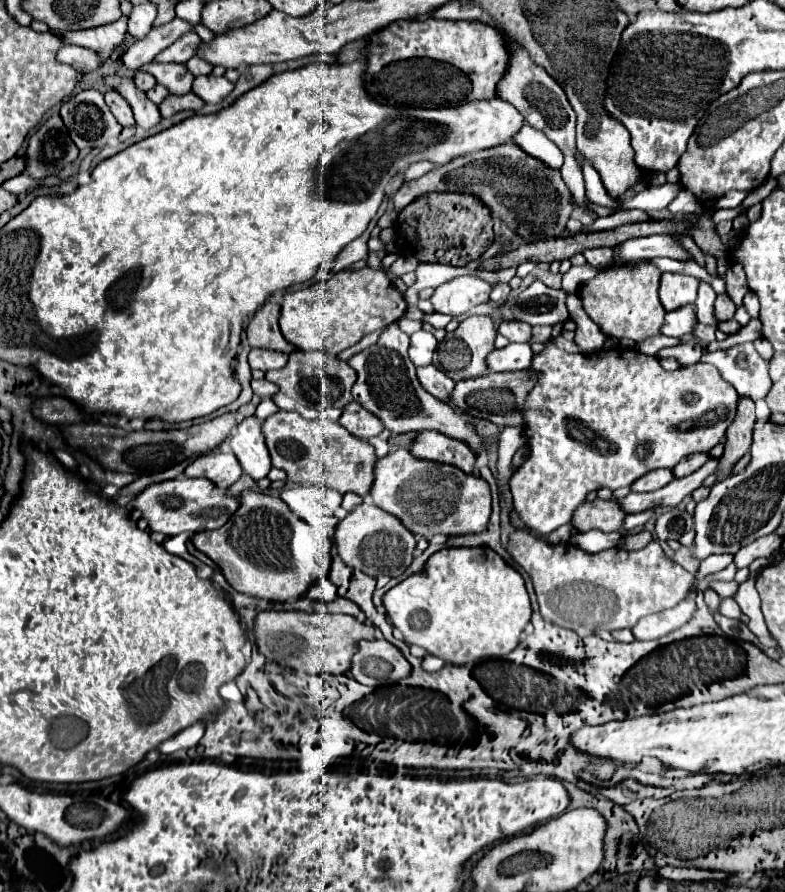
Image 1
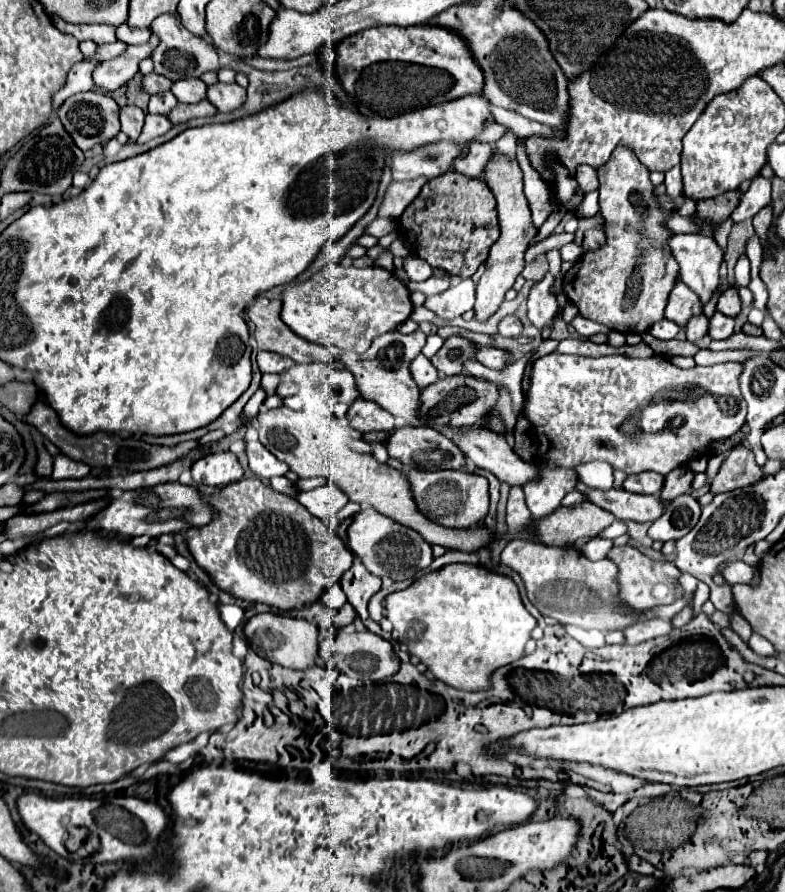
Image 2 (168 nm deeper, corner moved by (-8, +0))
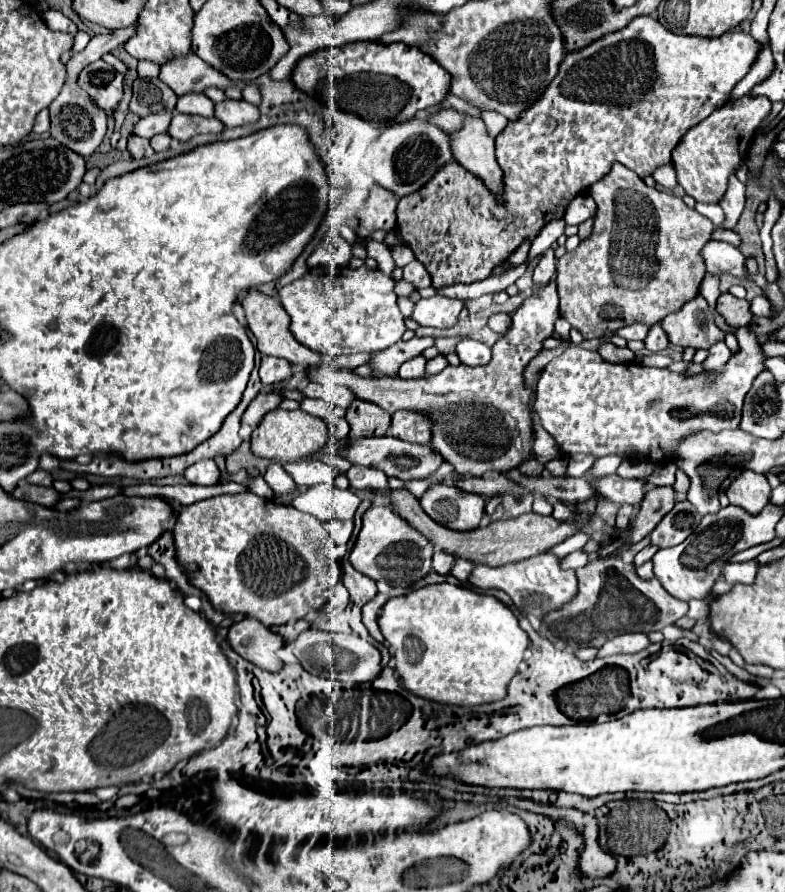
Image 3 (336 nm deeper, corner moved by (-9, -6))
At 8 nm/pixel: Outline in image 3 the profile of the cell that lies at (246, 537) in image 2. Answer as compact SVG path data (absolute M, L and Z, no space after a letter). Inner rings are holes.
M252 492L222 494L200 500L178 514L174 526L176 556L190 582L200 588L216 610L226 614L246 614L258 618L266 626L280 626L306 618L310 610L320 610L334 594L334 586L342 580L344 568L336 544L322 524L294 506L264 500Z

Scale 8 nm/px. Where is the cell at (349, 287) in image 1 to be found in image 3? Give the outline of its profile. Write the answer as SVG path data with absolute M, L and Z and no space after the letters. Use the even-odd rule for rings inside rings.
M318 266L308 270L300 280L280 288L280 302L290 316L290 332L294 338L308 346L314 352L320 352L328 358L338 358L342 354L360 354L384 350L390 344L396 344L406 332L404 316L398 308L398 296L394 292L394 280L380 270L370 270L366 266L354 270L350 266Z

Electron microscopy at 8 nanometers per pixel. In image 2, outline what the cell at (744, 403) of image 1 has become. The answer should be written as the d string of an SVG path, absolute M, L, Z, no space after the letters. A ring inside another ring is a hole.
M735 446L729 458L723 462L719 474L711 484L711 492L731 492L737 488L747 488L757 484L763 478L761 468L755 462L755 456L745 446Z

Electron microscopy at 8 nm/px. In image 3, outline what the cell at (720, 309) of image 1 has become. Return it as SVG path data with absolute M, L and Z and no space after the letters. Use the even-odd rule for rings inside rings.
M720 294L716 310L722 314L722 318L726 320L726 324L734 326L734 328L746 326L750 322L750 318L752 318L750 304L746 300L734 298L732 294Z

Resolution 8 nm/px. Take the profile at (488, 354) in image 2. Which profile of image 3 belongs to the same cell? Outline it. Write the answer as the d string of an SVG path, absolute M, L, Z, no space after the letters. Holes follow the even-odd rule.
M462 340L456 348L456 354L460 358L462 364L466 366L482 366L490 362L490 348L486 348L484 344L476 342L476 340Z

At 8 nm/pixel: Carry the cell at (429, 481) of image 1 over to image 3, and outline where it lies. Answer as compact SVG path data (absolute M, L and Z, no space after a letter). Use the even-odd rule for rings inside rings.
M454 484L430 486L420 504L424 512L438 524L450 530L474 530L484 516L484 498L474 492L464 492Z

